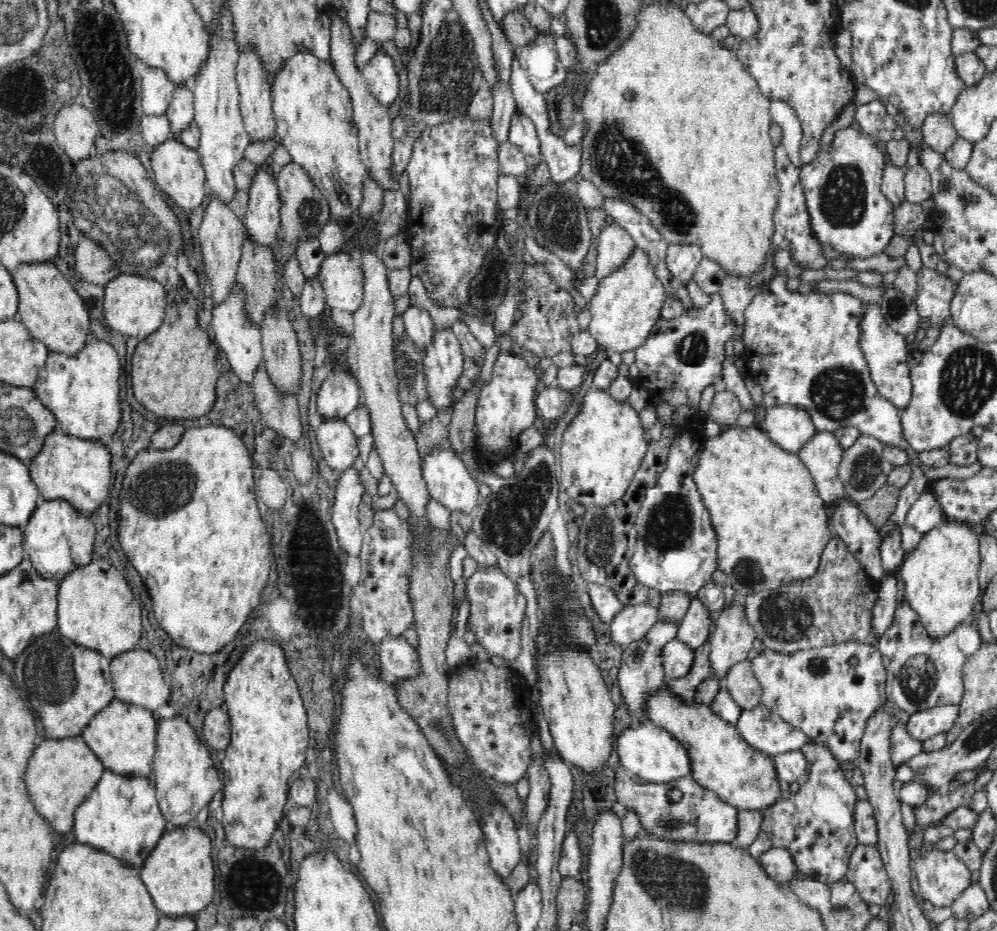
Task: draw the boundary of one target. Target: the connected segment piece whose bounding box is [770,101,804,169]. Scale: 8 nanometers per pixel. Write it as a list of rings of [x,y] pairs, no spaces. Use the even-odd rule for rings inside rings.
[[[771,101],[771,122],[782,129],[781,146],[786,150],[792,163],[798,168],[804,166],[800,158],[800,142],[803,136],[800,119],[794,108],[784,101]]]

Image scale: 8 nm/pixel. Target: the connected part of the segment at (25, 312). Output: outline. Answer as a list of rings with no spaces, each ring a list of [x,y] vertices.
[[[52,262],[22,264],[12,271],[14,284],[19,294],[18,317],[30,334],[48,347],[51,352],[60,352],[68,356],[78,356],[78,352],[86,346],[86,338],[90,337],[90,316],[88,304],[76,289],[70,284],[70,280],[62,274],[58,267],[54,268]]]

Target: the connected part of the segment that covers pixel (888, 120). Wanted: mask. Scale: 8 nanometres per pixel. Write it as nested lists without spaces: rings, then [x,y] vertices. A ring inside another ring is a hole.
[[[880,101],[857,105],[854,118],[860,130],[867,132],[875,140],[886,143],[890,140],[905,140],[904,130],[896,124],[894,117],[888,114]]]

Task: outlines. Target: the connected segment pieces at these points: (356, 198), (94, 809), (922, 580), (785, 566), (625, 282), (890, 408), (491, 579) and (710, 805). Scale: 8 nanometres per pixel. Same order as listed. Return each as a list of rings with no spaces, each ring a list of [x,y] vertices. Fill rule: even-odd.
[[[305,49],[296,52],[289,60],[286,60],[285,64],[282,64],[280,69],[271,86],[271,107],[274,120],[276,120],[276,135],[292,156],[292,161],[302,166],[315,186],[326,197],[333,219],[348,218],[361,203],[364,176],[368,171],[361,158],[350,91],[342,85],[336,70],[328,60],[318,59]]]
[[[105,769],[105,773],[98,780],[96,788],[90,792],[86,800],[74,812],[73,830],[76,842],[102,849],[104,852],[119,858],[126,867],[140,870],[170,825],[161,813],[156,798],[156,787],[151,778],[125,777]]]
[[[945,520],[923,534],[915,550],[909,552],[900,568],[905,602],[917,612],[930,636],[952,632],[958,624],[973,620],[974,602],[980,595],[979,530],[962,521]]]
[[[732,426],[720,436],[706,440],[703,447],[704,452],[699,454],[693,478],[717,534],[717,569],[726,574],[725,584],[732,586],[743,597],[778,589],[790,581],[813,575],[834,533],[812,475],[799,455],[780,448],[766,431],[754,426]]]
[[[636,245],[622,265],[599,280],[598,290],[588,303],[591,312],[588,330],[600,348],[614,348],[620,354],[634,351],[646,340],[657,320],[661,319],[661,308],[667,297],[665,286],[654,272],[654,264],[650,263],[648,253]]]
[[[777,268],[772,272],[772,279],[768,289],[756,294],[743,314],[745,352],[742,357],[748,362],[750,368],[745,376],[762,386],[762,404],[766,408],[787,404],[798,405],[810,413],[810,419],[818,431],[834,433],[839,428],[856,427],[861,434],[873,436],[886,446],[903,447],[903,450],[907,452],[911,477],[899,493],[897,506],[889,522],[882,528],[878,528],[881,541],[889,532],[905,525],[907,513],[914,502],[917,502],[925,493],[929,480],[922,471],[923,461],[920,453],[916,452],[902,435],[901,410],[878,392],[867,368],[865,356],[859,346],[862,342],[859,339],[859,322],[865,305],[848,293],[826,294],[811,291],[809,294],[802,294],[798,290],[790,292],[786,288],[788,276],[783,273],[783,270],[777,270]]]
[[[479,565],[466,584],[470,602],[467,627],[488,655],[502,656],[504,662],[512,663],[522,652],[522,621],[526,610],[526,598],[520,593],[518,583],[510,579],[499,565]]]
[[[618,769],[615,772],[616,802],[624,808],[634,808],[638,812],[638,818],[643,832],[658,839],[678,843],[730,843],[737,835],[737,807],[722,802],[720,797],[711,790],[704,788],[694,780],[692,774],[682,776],[682,779],[674,780],[670,784],[634,783],[633,777]],[[672,787],[682,792],[682,797],[677,802],[670,801],[668,790]]]

